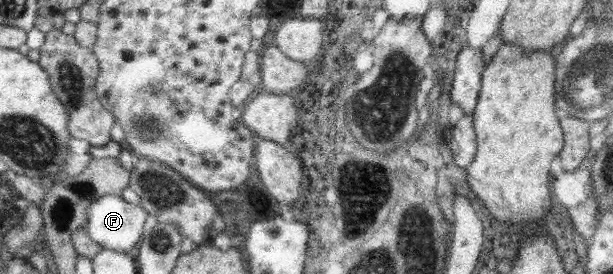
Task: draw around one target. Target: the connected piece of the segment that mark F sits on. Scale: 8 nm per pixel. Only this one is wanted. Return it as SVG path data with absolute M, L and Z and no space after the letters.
M103 195L87 207L85 230L88 232L89 238L99 243L103 249L131 253L143 236L142 227L148 216L149 213L146 213L139 204L126 202L122 195Z

